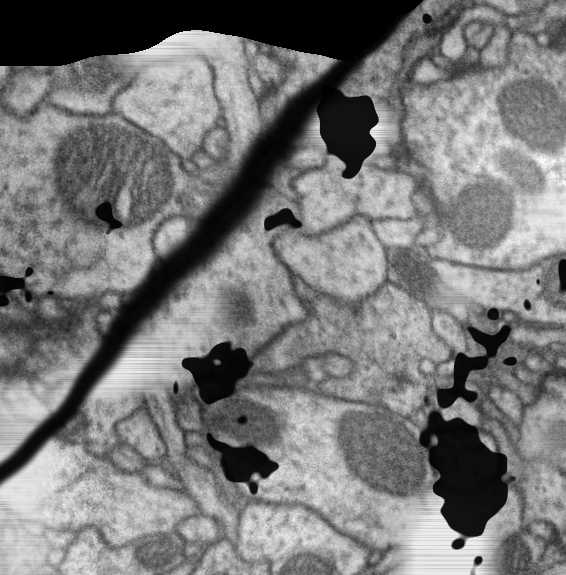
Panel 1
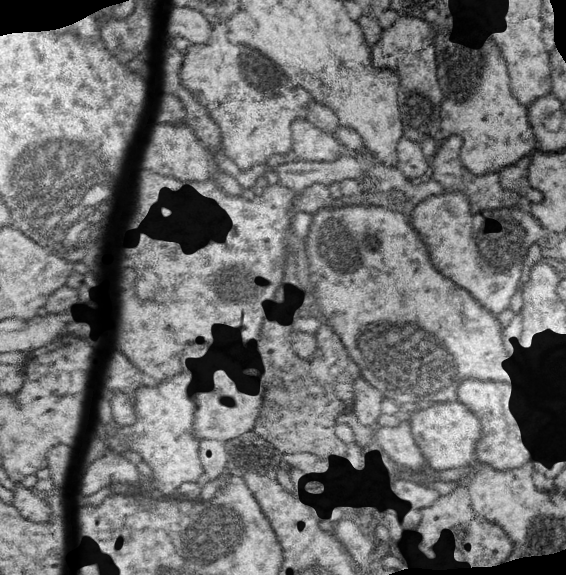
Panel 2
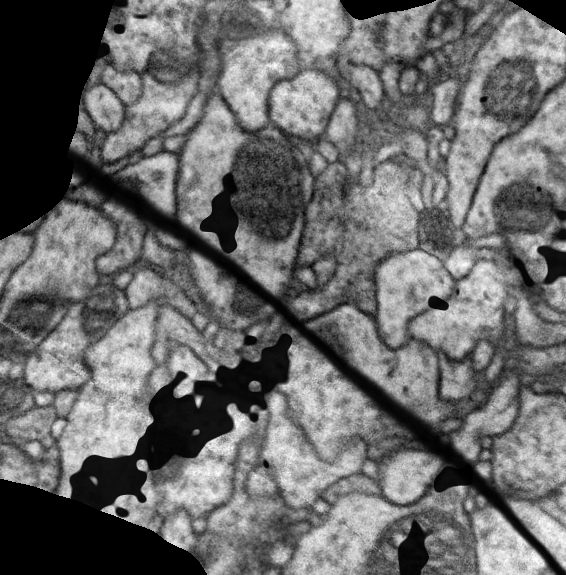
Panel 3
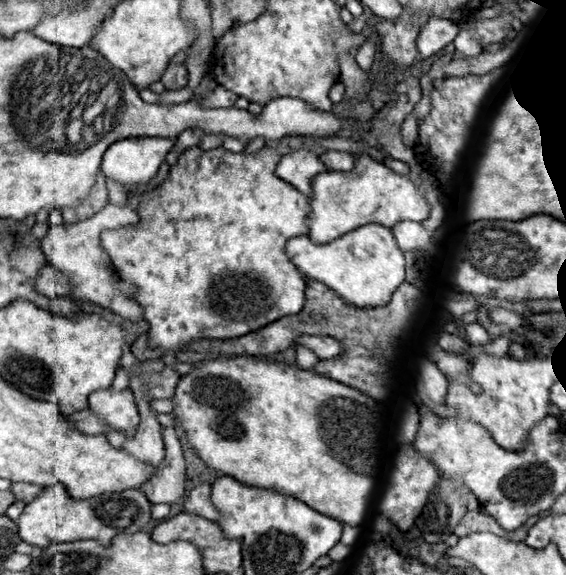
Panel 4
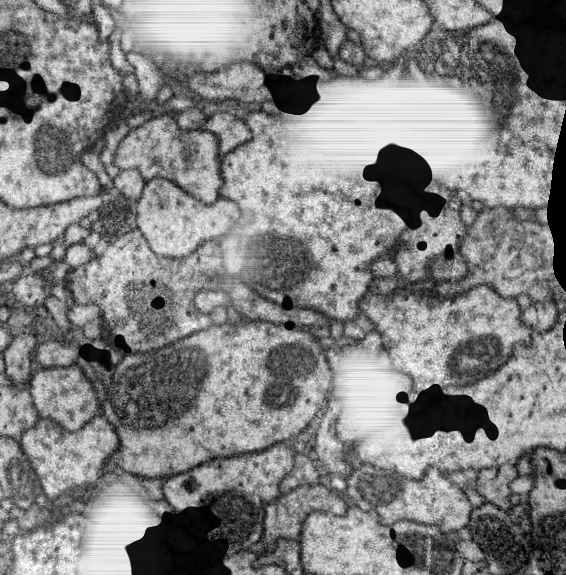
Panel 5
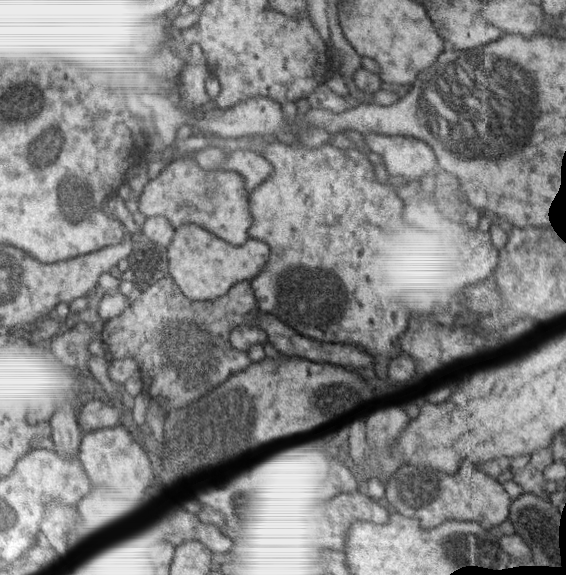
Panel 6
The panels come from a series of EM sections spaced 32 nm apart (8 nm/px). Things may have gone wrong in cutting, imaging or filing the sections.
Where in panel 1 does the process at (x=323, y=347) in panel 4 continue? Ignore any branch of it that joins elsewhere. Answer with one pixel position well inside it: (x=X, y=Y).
(x=337, y=366)

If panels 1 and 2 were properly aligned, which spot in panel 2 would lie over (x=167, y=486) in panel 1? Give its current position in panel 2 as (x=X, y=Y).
(x=364, y=147)

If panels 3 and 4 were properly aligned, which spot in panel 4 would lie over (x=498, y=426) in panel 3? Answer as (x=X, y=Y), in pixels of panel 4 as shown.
(x=276, y=108)

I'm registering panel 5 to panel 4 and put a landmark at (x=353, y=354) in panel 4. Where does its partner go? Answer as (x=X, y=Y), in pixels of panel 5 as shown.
(x=182, y=304)

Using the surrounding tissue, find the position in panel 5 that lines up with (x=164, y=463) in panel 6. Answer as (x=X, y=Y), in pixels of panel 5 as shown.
(x=110, y=399)

